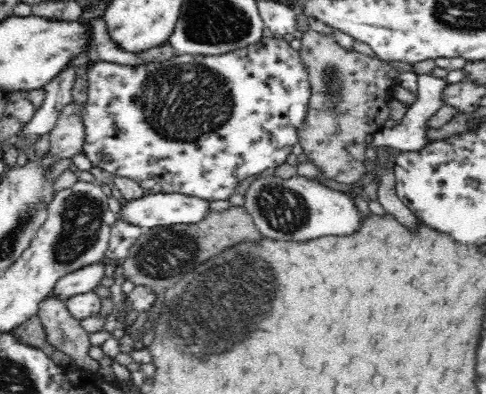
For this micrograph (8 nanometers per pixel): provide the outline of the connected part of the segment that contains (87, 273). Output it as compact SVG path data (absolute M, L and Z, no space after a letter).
M101 262L84 266L84 268L60 278L54 285L51 296L65 301L76 294L90 292L100 284L102 277L104 277L104 265Z

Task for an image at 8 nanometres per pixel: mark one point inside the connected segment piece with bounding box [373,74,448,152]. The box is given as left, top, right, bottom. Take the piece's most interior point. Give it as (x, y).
(409, 135)

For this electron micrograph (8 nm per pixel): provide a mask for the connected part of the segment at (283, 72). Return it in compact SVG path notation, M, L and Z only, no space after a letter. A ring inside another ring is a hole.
M264 37L258 44L248 48L238 48L220 56L204 56L200 54L182 54L162 62L145 63L142 66L122 66L113 62L100 60L90 61L86 67L85 79L88 82L88 103L82 106L80 119L84 125L85 144L82 154L88 158L92 167L99 168L117 177L131 178L150 194L185 194L207 201L230 200L238 186L248 176L259 175L264 170L276 169L286 163L286 158L292 153L295 144L299 142L300 129L296 129L290 120L292 108L308 108L312 94L311 85L306 72L306 63L300 57L300 51L294 50L286 37Z

